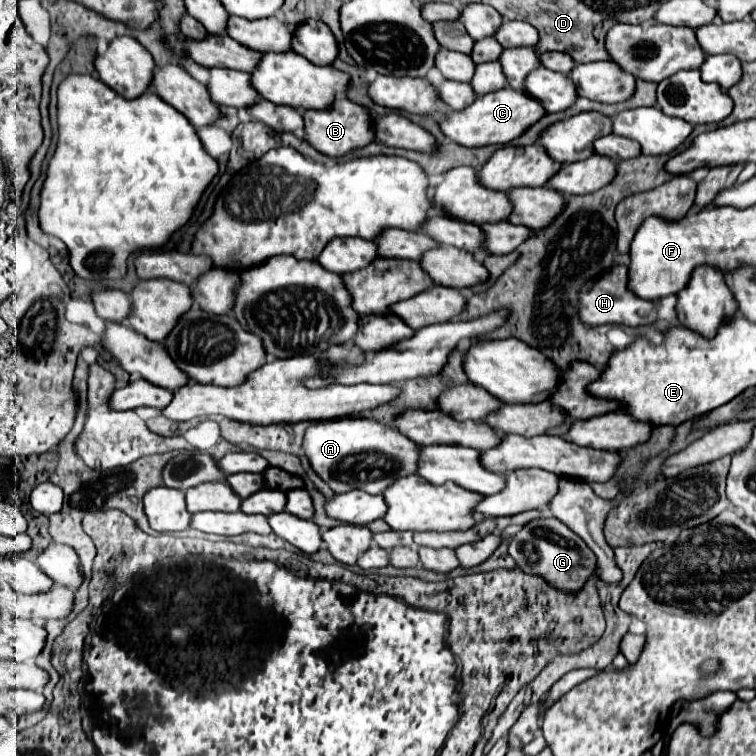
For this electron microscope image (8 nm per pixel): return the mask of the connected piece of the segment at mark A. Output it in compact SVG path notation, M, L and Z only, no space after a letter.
M341 417L331 421L315 421L303 441L303 453L309 457L317 475L329 483L335 493L353 489L379 495L387 485L399 477L415 475L415 461L419 461L419 447L403 437L399 429L391 429L371 417Z

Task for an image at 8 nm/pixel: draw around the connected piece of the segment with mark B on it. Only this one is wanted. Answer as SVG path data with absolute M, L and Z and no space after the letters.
M347 97L335 99L329 111L303 111L307 143L313 145L319 153L329 157L343 157L353 149L361 149L375 141L375 131L371 125L371 115L367 107L361 107Z

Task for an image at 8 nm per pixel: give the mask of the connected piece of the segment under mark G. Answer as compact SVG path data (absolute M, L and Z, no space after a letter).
M537 519L525 525L509 543L509 555L515 559L517 567L527 575L543 577L551 587L577 595L587 579L597 573L597 557L585 545L581 537L577 537L565 523L559 519Z

